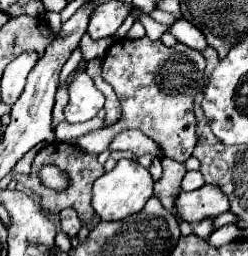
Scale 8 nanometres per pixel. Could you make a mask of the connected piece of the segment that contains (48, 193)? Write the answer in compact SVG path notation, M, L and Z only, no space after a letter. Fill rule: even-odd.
M51 143L51 145L47 145L47 147L33 159L31 175L29 175L29 177L21 177L21 179L23 179L23 185L25 185L26 188L33 189L34 192L37 193L37 197L41 199L41 207L43 207L45 211L49 211L49 213L59 213L59 211L65 209L65 207L73 207L73 209L79 213L79 219L85 223L85 221L89 221L89 219L93 217L93 207L91 207L91 187L93 187L93 181L95 181L97 177L101 177L103 173L105 173L105 169L103 169L103 165L97 161L97 155L85 153L85 151L77 149L77 147L71 145L71 143ZM49 163L51 163L51 165L57 165L57 167L61 167L63 171L69 173L71 185L67 187L67 191L57 193L57 191L51 191L51 189L47 189L47 187L41 185L37 173L39 173L39 169L41 169L43 165L49 165Z

